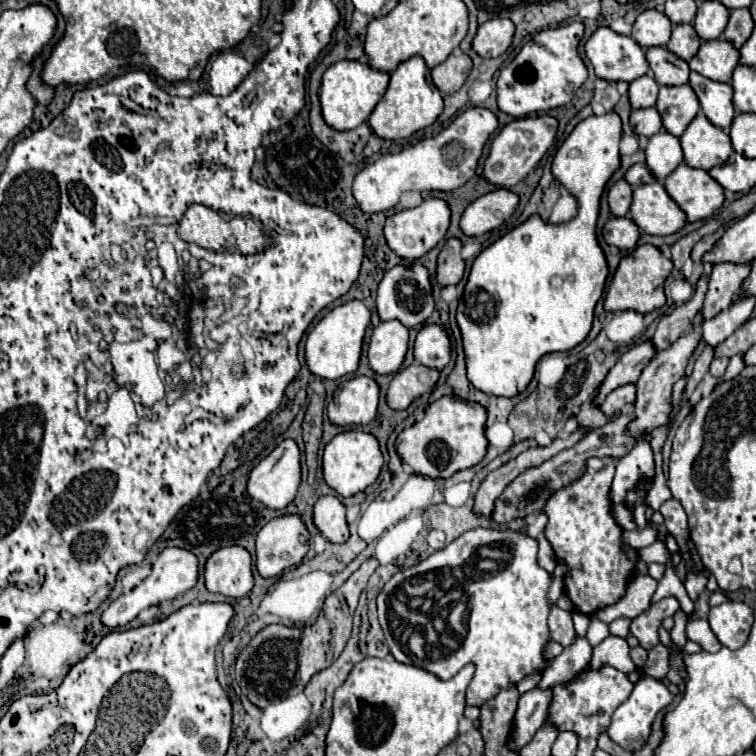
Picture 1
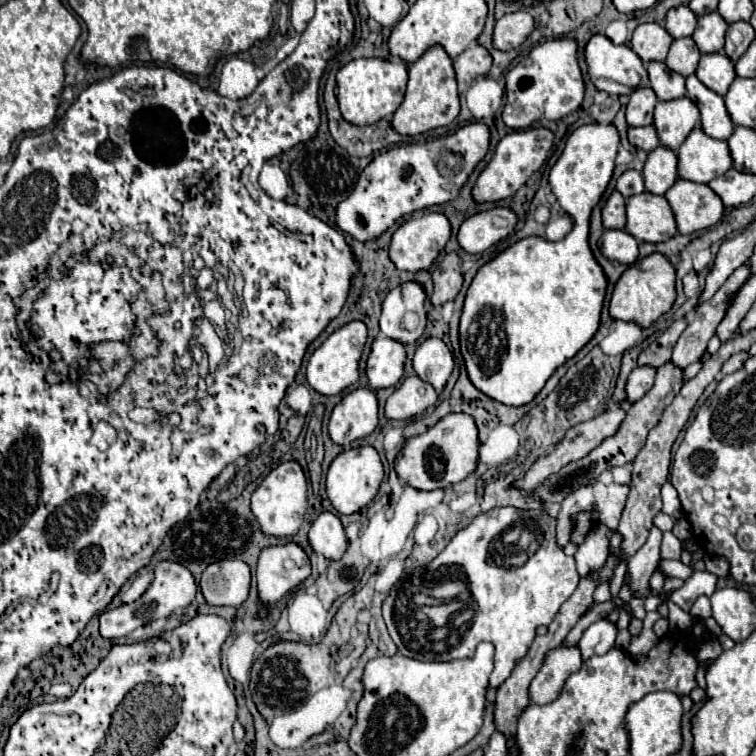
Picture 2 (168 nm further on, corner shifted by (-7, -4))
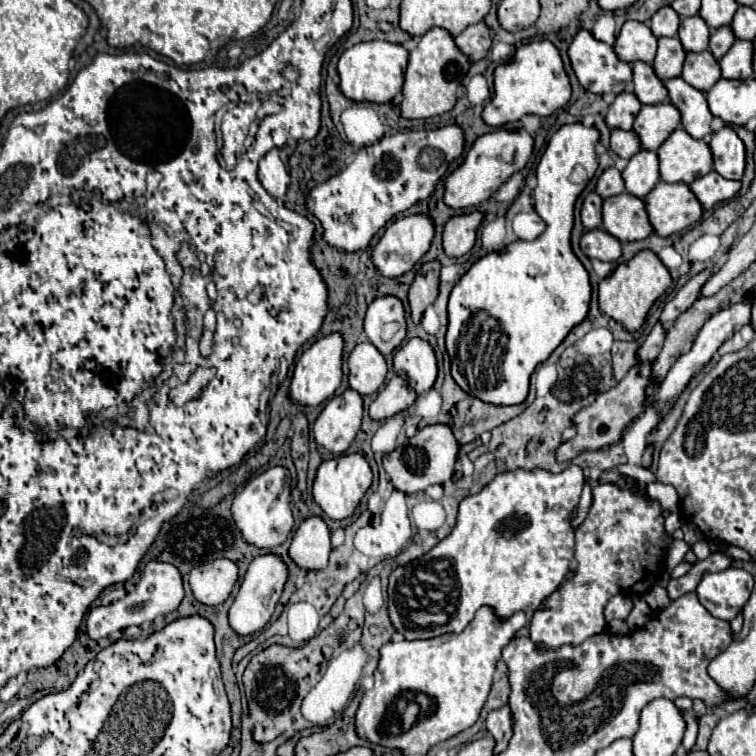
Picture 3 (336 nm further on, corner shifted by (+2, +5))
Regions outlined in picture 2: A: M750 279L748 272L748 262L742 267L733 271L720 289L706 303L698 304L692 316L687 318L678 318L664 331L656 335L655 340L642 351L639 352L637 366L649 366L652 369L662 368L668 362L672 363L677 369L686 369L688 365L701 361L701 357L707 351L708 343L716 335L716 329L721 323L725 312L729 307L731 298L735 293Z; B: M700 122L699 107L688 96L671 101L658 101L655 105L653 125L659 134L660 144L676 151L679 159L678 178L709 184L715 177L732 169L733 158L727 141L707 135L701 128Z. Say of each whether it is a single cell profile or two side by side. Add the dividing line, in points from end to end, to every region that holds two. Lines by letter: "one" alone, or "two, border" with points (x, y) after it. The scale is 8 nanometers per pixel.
A: two, border (689, 319), (671, 349), (670, 361)
B: two, border (699, 126), (696, 126), (688, 134), (676, 149), (676, 152)

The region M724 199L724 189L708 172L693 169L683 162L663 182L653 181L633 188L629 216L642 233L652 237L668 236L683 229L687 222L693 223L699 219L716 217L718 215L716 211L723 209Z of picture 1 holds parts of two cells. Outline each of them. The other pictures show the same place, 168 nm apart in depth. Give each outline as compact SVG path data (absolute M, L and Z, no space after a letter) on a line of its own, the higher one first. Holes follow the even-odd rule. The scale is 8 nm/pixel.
M686 162L680 163L666 179L663 181L666 193L675 201L676 205L682 209L686 215L686 222L693 223L699 219L708 219L718 215L716 211L722 211L722 205L725 202L725 191L716 183L709 173L703 169L693 169L686 165Z
M660 181L633 188L629 216L638 230L652 237L672 235L687 224L686 215Z

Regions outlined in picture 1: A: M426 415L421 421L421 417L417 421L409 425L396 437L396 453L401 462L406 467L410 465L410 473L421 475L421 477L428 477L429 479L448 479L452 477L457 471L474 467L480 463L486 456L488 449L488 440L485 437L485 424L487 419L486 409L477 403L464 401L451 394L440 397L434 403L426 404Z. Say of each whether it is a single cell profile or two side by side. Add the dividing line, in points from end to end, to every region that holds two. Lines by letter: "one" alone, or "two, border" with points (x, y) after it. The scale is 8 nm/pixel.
A: one

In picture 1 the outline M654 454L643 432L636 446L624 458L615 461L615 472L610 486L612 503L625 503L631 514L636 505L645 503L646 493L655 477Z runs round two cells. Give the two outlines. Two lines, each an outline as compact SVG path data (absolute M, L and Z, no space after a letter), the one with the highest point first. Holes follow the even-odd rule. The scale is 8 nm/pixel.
M643 432L636 446L624 458L615 461L615 472L610 486L612 503L625 503L626 493L642 479L655 477L654 454Z
M642 478L640 479L632 489L629 489L626 493L625 504L628 510L631 511L631 514L634 513L636 505L645 503L646 493L651 488L653 484L653 479Z

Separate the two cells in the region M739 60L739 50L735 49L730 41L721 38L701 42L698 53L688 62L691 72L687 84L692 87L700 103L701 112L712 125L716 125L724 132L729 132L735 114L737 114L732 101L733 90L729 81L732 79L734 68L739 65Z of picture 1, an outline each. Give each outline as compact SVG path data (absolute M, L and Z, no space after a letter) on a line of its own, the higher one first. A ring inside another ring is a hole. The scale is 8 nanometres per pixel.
M726 39L701 42L698 53L688 62L691 71L719 83L729 83L739 65L740 52Z
M691 71L687 84L692 87L700 103L700 110L708 121L722 131L729 132L737 114L732 101L733 90L729 83L712 81L696 71Z

